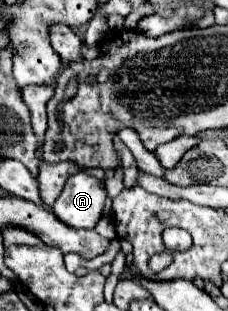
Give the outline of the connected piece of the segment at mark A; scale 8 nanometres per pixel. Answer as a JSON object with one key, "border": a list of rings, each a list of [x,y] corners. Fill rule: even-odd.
{"border":[[[77,173],[67,179],[53,213],[59,221],[73,229],[95,229],[103,215],[107,191],[99,187],[97,179],[87,173]]]}

